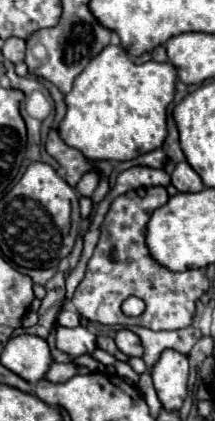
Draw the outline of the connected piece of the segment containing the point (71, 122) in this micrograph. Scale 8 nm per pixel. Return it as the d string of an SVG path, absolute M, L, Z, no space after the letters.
M108 45L96 55L86 69L74 79L72 91L64 97L66 115L58 127L60 139L82 151L92 161L132 161L144 153L150 153L162 147L166 139L166 107L174 99L174 83L176 83L176 67L172 63L156 63L148 61L136 65L130 61L128 53L118 45Z

